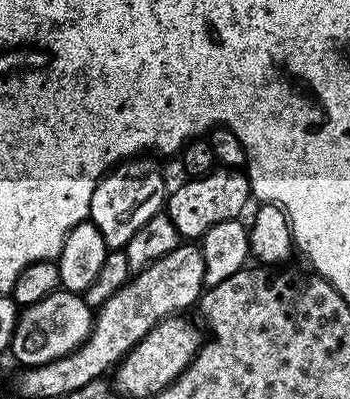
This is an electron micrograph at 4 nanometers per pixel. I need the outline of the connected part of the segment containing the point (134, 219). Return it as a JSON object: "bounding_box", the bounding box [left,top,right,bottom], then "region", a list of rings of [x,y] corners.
{"bounding_box":[88,155,165,250],"region":[[[137,155],[121,161],[104,174],[94,187],[94,195],[90,195],[88,216],[94,227],[102,231],[102,239],[109,250],[123,250],[130,243],[130,238],[138,232],[138,227],[142,227],[142,223],[150,223],[150,219],[165,208],[164,173],[150,158],[148,155]]]}

